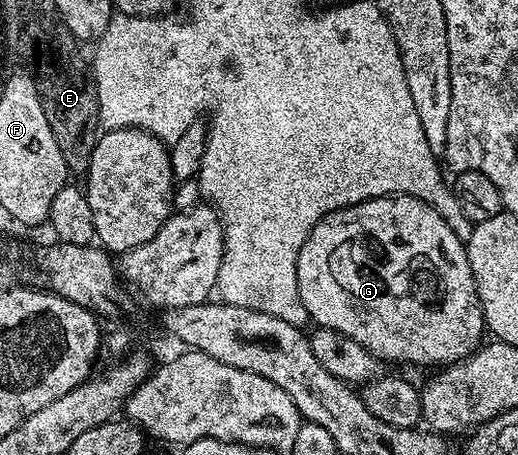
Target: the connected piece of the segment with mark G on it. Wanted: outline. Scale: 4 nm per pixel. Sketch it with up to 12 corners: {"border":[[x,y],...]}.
{"border":[[407,194],[300,248],[321,329],[451,366],[487,333],[466,244]]}

